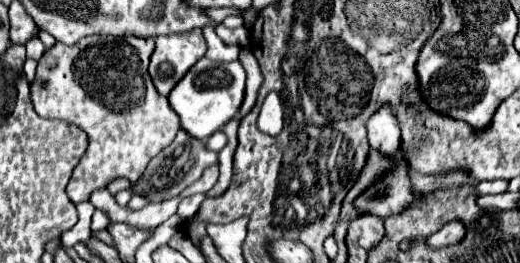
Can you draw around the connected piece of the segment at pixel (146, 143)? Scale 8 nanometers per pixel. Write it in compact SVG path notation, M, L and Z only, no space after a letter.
M95 35L85 37L75 45L55 43L51 49L43 53L37 65L35 81L31 83L31 103L39 117L47 119L63 119L75 123L89 135L89 147L73 169L73 175L67 185L67 195L73 203L89 201L91 191L105 189L113 179L125 177L131 181L131 187L141 179L147 163L167 147L177 131L179 131L179 117L171 111L167 97L159 95L149 73L149 57L155 49L155 39L141 39L141 37L111 37L111 35Z

